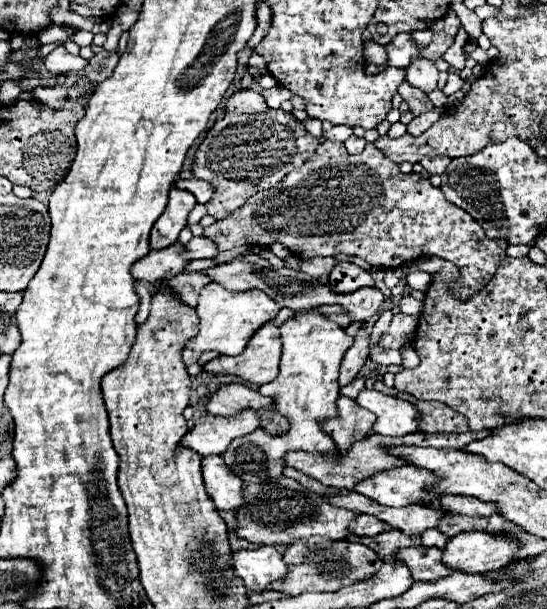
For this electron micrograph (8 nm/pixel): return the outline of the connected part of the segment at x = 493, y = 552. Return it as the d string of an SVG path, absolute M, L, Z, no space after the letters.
M460 532L458 536L452 536L444 548L442 562L450 568L472 572L472 574L484 574L492 570L500 570L502 566L510 564L514 560L514 554L520 550L522 540L514 538L510 534L488 534L488 532Z

